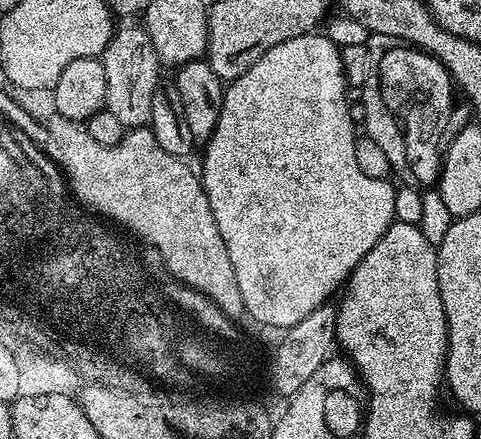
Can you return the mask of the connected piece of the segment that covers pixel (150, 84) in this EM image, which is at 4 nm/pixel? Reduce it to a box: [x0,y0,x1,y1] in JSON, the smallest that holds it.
[99,26,163,129]

